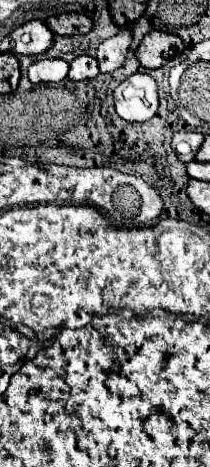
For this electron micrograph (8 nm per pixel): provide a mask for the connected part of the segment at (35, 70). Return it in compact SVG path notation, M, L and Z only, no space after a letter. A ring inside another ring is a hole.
M54 58L54 60L36 60L28 68L30 82L60 82L68 74L68 62Z

